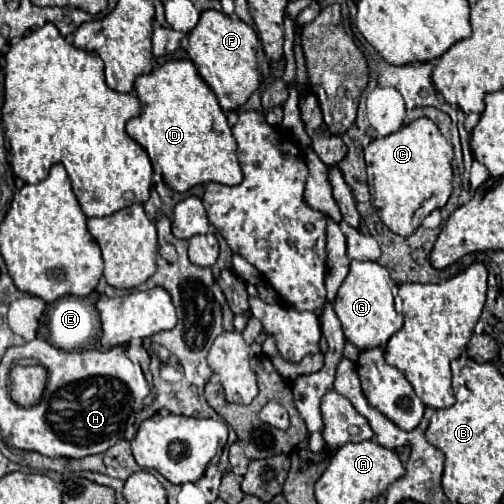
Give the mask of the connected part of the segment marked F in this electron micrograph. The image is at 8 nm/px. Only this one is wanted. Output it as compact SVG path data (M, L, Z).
M204 11L198 25L188 33L188 55L196 65L202 79L216 93L218 103L224 111L242 107L248 97L260 87L258 63L256 63L256 31L240 21L236 15L224 15L220 11Z

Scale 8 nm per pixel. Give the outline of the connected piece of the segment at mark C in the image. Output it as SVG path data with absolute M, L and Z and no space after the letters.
M420 117L400 131L374 139L366 149L372 203L382 223L396 235L412 235L434 209L446 205L452 193L454 151L428 117Z

